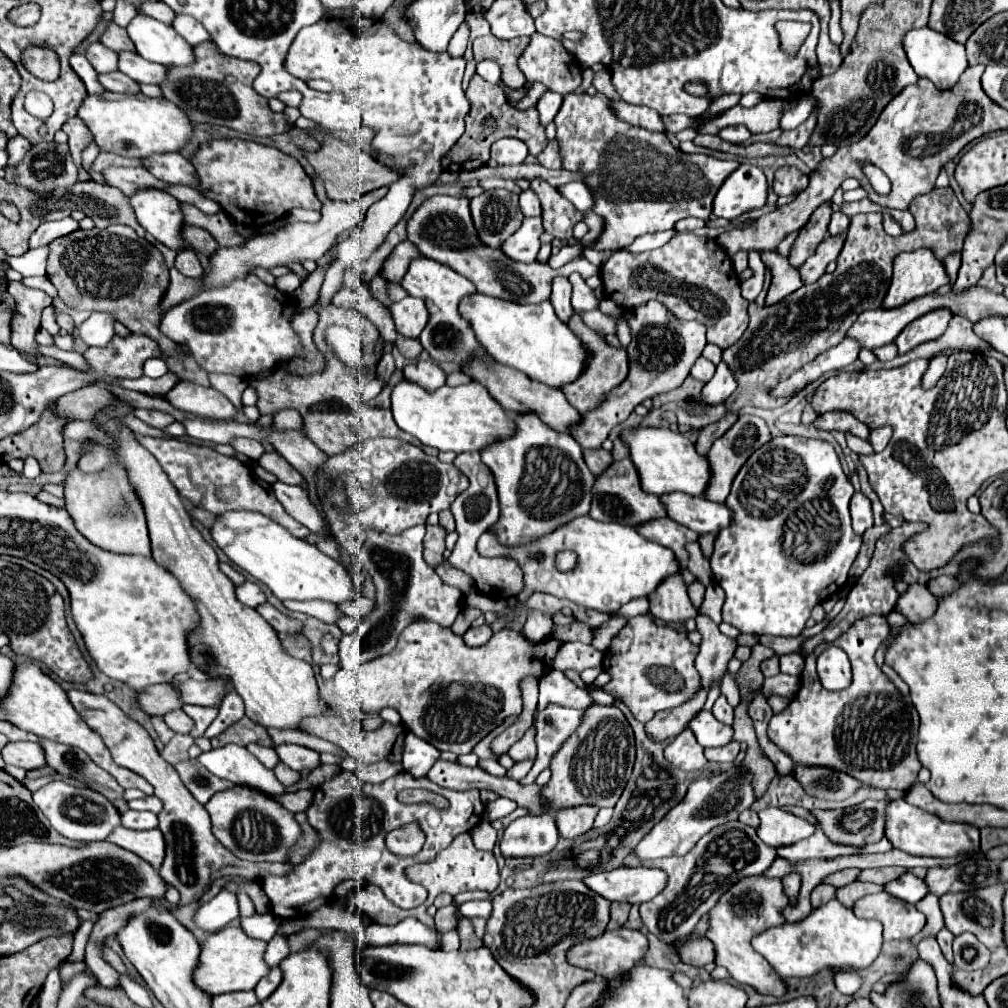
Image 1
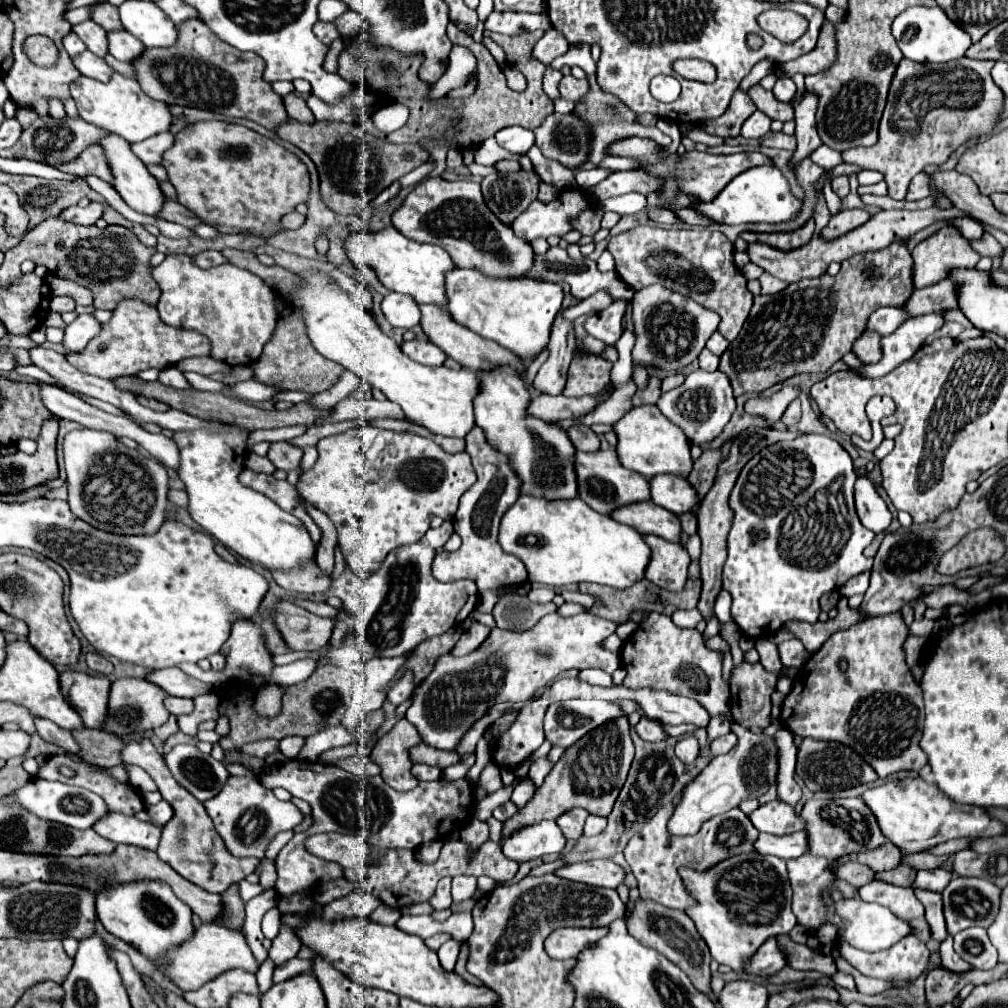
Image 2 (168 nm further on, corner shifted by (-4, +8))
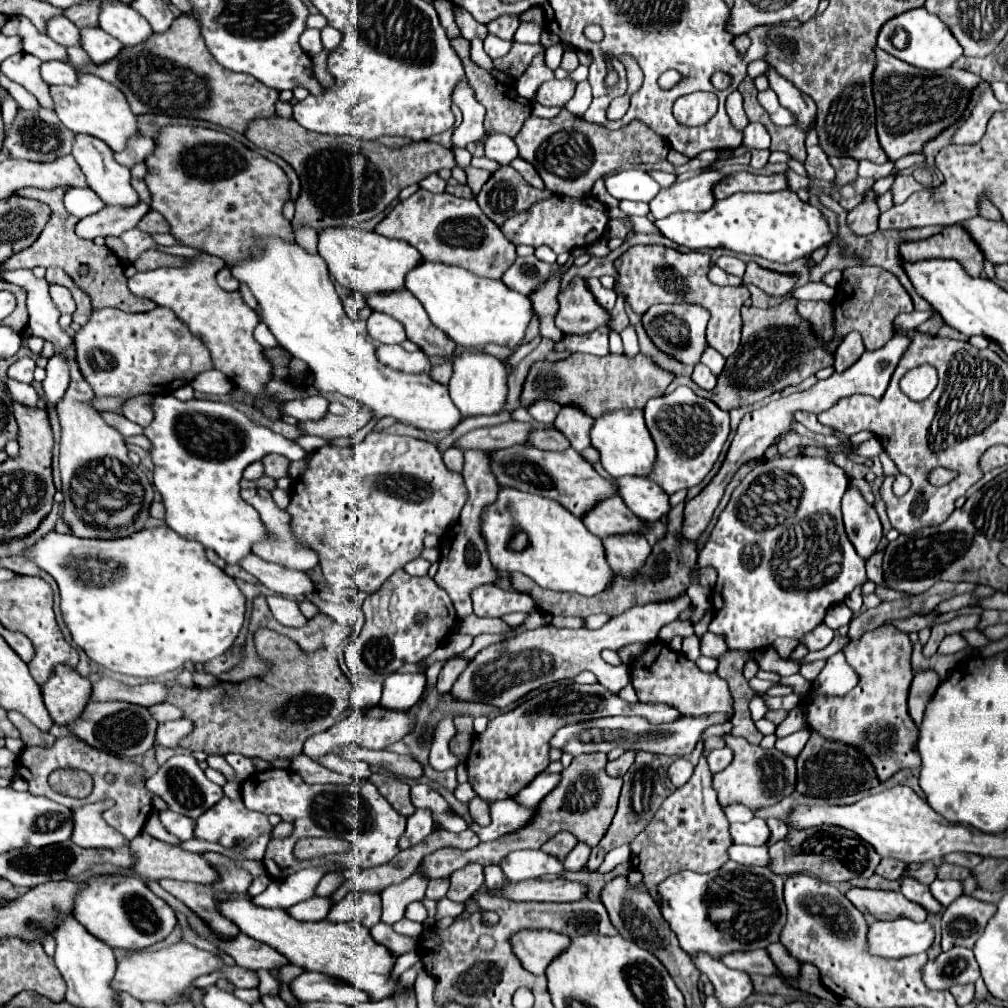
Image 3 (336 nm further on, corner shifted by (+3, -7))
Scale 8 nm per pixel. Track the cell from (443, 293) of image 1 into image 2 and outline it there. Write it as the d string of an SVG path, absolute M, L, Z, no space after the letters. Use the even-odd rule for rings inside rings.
M385 227L377 233L371 231L353 231L345 241L347 259L359 271L375 271L377 279L389 289L397 293L411 295L419 303L437 303L445 309L445 285L443 273L453 269L451 257L439 245L417 243L401 235L395 227Z

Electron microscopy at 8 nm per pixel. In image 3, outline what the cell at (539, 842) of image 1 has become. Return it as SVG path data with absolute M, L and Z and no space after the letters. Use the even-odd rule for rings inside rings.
M516 850L510 852L500 862L502 872L510 882L522 882L530 878L540 878L546 874L560 874L564 870L562 860L550 856L542 850Z

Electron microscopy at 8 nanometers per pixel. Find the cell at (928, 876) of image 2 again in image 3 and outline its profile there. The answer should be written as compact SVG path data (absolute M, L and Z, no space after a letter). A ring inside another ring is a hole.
M934 880L930 884L930 892L942 906L948 906L962 894L962 884L958 880Z

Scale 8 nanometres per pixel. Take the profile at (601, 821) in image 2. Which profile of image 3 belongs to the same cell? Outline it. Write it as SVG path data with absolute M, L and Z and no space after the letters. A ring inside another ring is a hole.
M578 842L578 844L574 846L574 850L566 856L564 868L570 870L570 872L578 872L578 870L586 864L586 860L588 860L588 856L590 856L590 850L592 850L592 848L590 848L588 844Z

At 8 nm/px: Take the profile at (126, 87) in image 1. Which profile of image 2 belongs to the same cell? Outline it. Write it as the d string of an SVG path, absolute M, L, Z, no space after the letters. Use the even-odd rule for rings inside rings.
M83 51L83 53L75 55L75 57L71 57L71 61L73 61L75 69L81 75L97 79L101 83L107 83L109 77L111 77L111 73L113 73L113 69L101 57L95 57L91 51Z

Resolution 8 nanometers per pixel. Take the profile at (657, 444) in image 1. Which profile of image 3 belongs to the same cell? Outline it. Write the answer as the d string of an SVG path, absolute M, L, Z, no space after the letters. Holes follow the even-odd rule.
M620 410L612 414L604 414L604 418L596 418L592 432L592 446L600 452L600 462L604 470L614 478L622 476L648 476L656 464L656 444L646 428L642 410Z

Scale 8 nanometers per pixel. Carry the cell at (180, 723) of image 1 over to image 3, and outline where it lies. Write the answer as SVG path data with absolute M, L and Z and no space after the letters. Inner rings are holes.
M164 702L164 704L156 704L156 706L150 706L148 710L150 710L152 718L154 718L154 720L158 720L158 722L180 720L180 718L182 718L182 712L180 712L176 706L168 704L168 702Z

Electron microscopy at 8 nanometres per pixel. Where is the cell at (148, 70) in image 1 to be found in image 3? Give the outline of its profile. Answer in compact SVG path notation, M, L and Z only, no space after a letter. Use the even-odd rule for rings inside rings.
M84 28L80 32L82 32L80 34L82 48L88 52L94 64L106 64L114 60L124 48L114 36L106 34L102 28Z

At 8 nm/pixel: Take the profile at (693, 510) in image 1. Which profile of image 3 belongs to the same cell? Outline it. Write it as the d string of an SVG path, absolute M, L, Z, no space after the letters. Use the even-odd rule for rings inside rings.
M624 476L618 480L620 498L628 504L628 508L646 522L658 522L670 512L670 496L660 490L660 486L652 484L650 478Z

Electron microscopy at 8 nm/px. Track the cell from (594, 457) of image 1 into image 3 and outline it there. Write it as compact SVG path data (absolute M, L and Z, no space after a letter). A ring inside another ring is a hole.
M536 428L532 438L528 438L528 442L532 442L536 448L540 450L552 450L552 452L562 452L566 450L570 444L568 440L564 440L564 436L558 430L540 430Z

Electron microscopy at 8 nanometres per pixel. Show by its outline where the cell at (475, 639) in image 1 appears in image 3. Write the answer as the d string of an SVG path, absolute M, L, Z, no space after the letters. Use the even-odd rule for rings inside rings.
M462 656L450 658L450 660L442 666L442 670L440 670L440 676L438 676L438 692L440 692L440 694L450 692L452 684L454 684L456 678L464 672L466 666L468 666L468 660L466 660L466 658L462 658Z

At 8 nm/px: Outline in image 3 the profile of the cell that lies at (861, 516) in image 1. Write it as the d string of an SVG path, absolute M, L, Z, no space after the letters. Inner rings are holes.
M848 488L842 498L842 514L846 534L856 546L856 552L862 558L872 556L882 540L882 524L874 506L866 504L858 490Z

